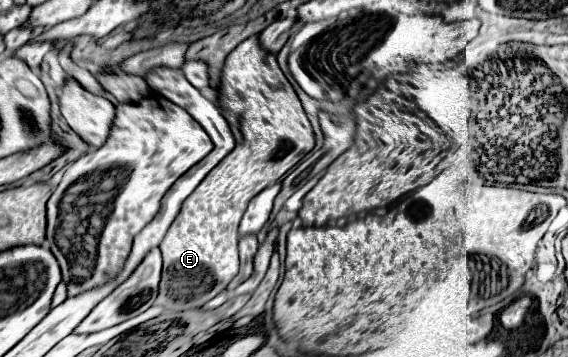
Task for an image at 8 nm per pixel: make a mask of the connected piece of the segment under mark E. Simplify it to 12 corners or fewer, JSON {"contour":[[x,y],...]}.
{"contour":[[254,34],[226,58],[236,146],[160,242],[156,304],[194,310],[238,274],[248,202],[314,148]]}

